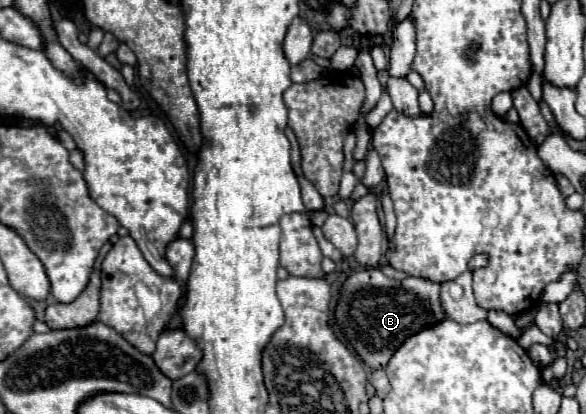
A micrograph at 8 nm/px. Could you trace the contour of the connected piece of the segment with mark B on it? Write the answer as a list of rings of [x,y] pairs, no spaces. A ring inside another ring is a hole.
[[[379,269],[353,273],[341,289],[335,317],[353,345],[357,355],[369,369],[385,369],[397,347],[425,325],[433,325],[445,317],[439,305],[439,285],[421,277],[405,277],[401,281],[385,277]]]

